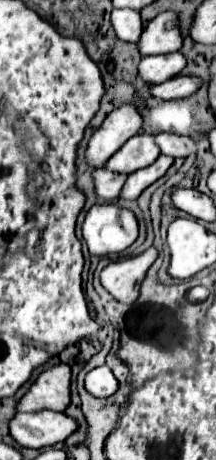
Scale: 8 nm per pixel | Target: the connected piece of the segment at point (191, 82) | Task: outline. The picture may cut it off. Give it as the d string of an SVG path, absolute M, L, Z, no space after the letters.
M178 75L160 85L152 85L150 95L156 99L182 99L182 97L192 95L198 89L198 83L200 83L198 77Z

